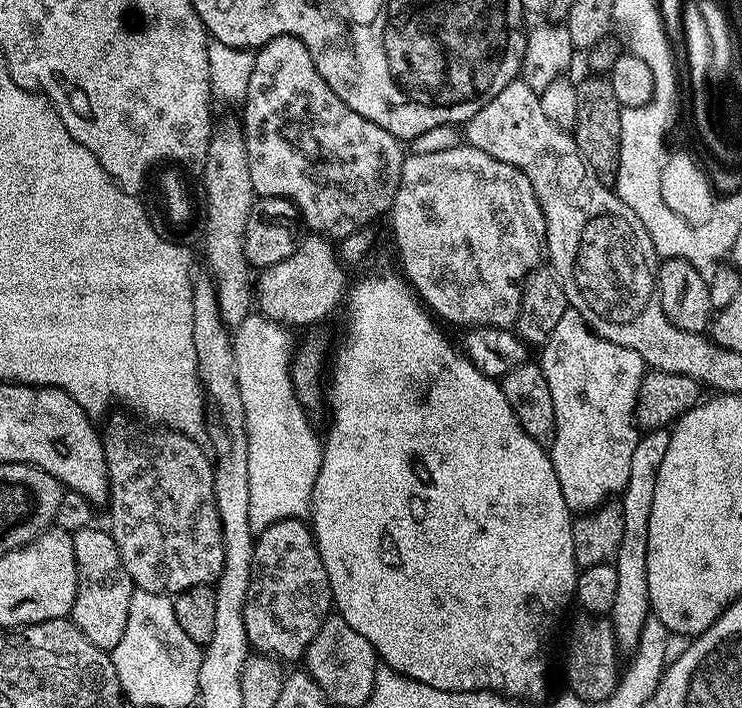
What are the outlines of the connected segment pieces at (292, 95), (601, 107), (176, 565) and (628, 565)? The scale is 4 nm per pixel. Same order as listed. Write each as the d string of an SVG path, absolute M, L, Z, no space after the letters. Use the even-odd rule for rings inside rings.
M279 36L258 49L254 58L254 71L250 73L250 86L246 86L246 94L242 101L243 108L242 127L246 154L250 162L250 182L254 186L257 197L281 196L286 198L291 204L296 205L296 209L300 212L300 220L308 223L313 233L323 234L329 238L343 238L354 234L360 228L369 227L374 222L371 220L376 219L380 212L387 213L391 209L392 200L396 197L396 191L402 178L402 166L406 159L406 152L401 141L386 130L382 130L382 126L370 122L370 118L362 118L362 114L354 114L354 110L350 110L350 106L346 106L346 102L342 102L342 98L338 98L334 90L330 90L322 74L318 74L318 66L314 66L312 52L301 40L293 36Z
M592 74L576 84L577 113L572 129L576 145L584 161L604 185L615 185L621 158L621 114L623 109L614 95L607 77ZM600 76L600 77L598 77Z
M123 411L115 412L107 417L108 425L102 428L108 471L106 528L112 533L118 546L118 554L122 558L122 566L126 566L126 574L130 574L137 589L160 595L175 594L190 586L215 585L224 569L224 543L218 506L214 502L214 464L205 445L200 445L197 439L172 428L135 428L131 415Z
M653 428L641 435L630 458L630 478L626 478L626 486L618 500L622 506L622 546L618 546L614 561L618 570L618 587L610 619L617 645L624 650L635 649L642 634L642 626L650 615L646 582L646 542L650 534L650 506L654 506L654 482L658 482L658 466L662 466L662 458L666 455L666 446L670 446L671 437L668 428Z

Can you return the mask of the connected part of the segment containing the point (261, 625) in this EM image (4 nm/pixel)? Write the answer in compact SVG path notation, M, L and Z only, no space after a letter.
M304 520L274 522L255 537L252 545L252 573L250 590L246 590L244 621L249 649L262 656L274 656L281 662L303 661L304 652L310 646L314 634L323 626L333 611L330 578L326 566L322 566L320 551L316 548L316 537Z

